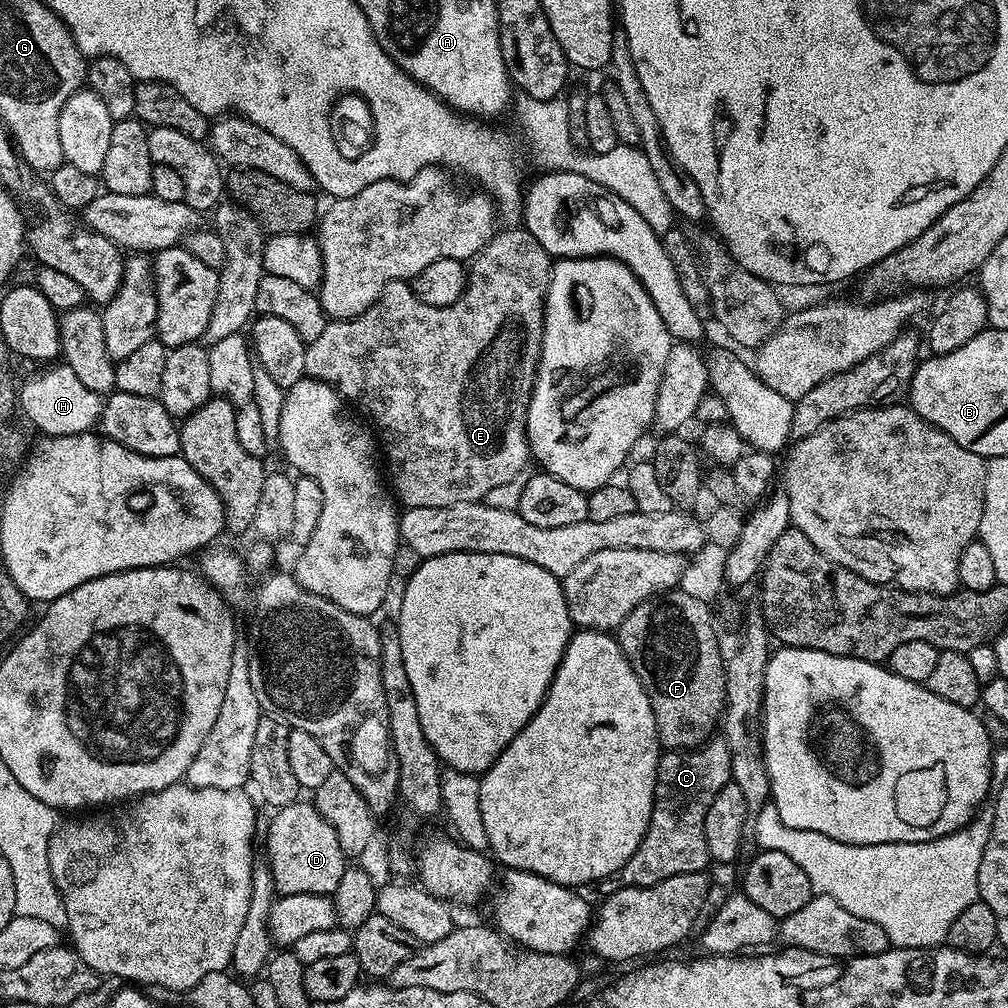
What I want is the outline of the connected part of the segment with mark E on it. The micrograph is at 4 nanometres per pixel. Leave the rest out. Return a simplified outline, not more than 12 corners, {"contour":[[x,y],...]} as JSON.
{"contour":[[497,231],[450,306],[395,280],[305,373],[404,508],[529,467],[553,257]]}

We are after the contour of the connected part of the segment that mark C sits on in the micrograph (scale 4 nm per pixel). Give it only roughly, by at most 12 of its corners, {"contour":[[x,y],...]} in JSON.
{"contour":[[713,738],[656,767],[646,834],[614,880],[710,864],[706,810],[732,778]]}

